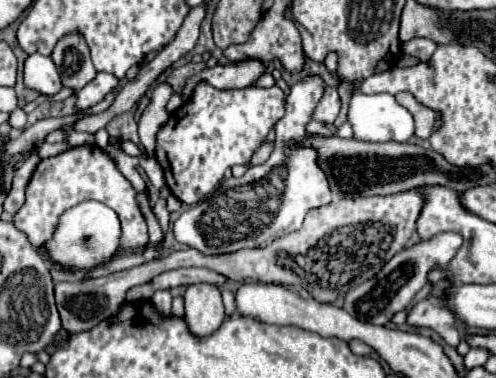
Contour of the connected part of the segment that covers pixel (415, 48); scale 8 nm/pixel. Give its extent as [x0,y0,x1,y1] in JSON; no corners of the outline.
[402,38,436,60]

